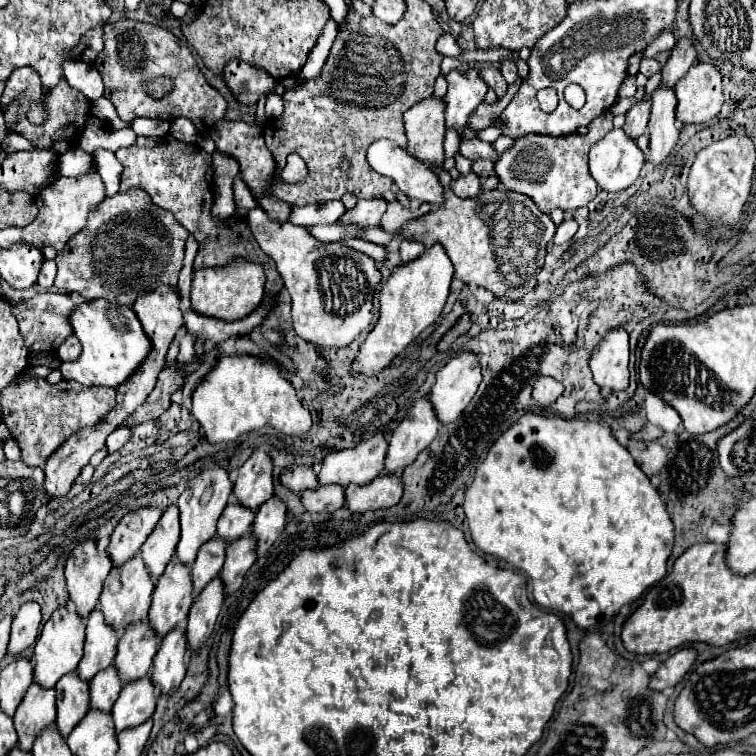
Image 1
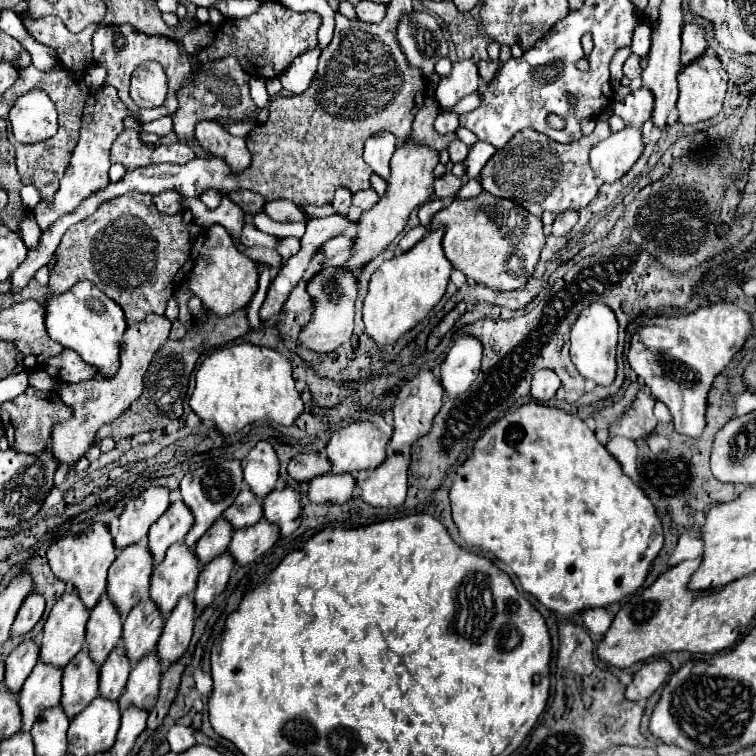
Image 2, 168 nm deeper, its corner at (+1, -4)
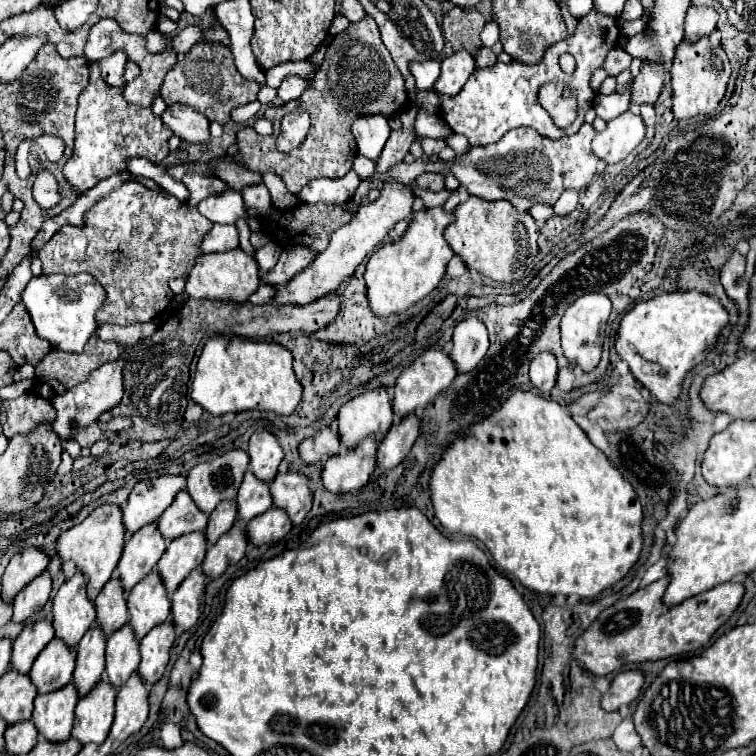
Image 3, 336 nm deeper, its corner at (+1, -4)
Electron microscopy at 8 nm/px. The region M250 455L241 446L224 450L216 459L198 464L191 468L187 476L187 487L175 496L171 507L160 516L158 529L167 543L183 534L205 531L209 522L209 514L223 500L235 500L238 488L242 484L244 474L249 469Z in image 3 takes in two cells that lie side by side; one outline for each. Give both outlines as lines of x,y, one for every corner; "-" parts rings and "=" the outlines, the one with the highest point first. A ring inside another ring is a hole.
241,446
224,450
216,459
198,464
191,468
187,476
185,490
194,500
196,507
209,515
217,504
223,500
235,500
238,488
242,484
244,474
249,469
250,455
=
185,489
180,490
171,507
168,507
157,521
158,529
167,543
183,534
205,531
208,522
209,515
196,507
194,500

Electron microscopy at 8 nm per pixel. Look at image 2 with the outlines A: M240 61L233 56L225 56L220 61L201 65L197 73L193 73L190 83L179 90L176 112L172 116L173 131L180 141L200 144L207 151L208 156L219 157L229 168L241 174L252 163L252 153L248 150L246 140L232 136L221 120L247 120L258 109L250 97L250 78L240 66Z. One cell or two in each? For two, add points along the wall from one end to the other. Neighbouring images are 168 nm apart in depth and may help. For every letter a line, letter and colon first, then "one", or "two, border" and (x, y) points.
A: two, border (220, 121), (202, 119), (194, 127), (195, 140)

